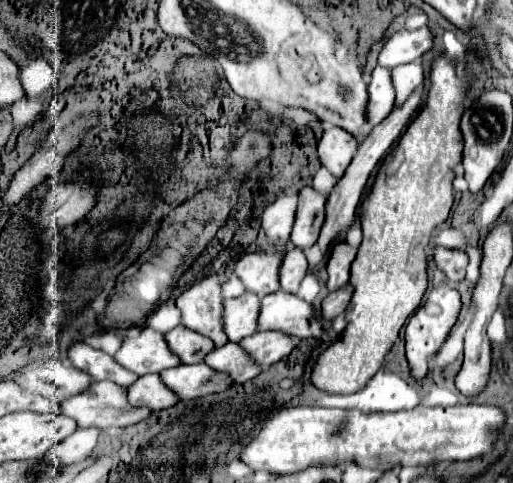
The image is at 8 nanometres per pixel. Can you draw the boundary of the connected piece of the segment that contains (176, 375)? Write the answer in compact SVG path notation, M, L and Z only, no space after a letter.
M182 364L176 368L168 368L162 372L162 380L182 398L200 398L214 392L224 392L234 384L230 376L222 372L214 372L208 364Z

